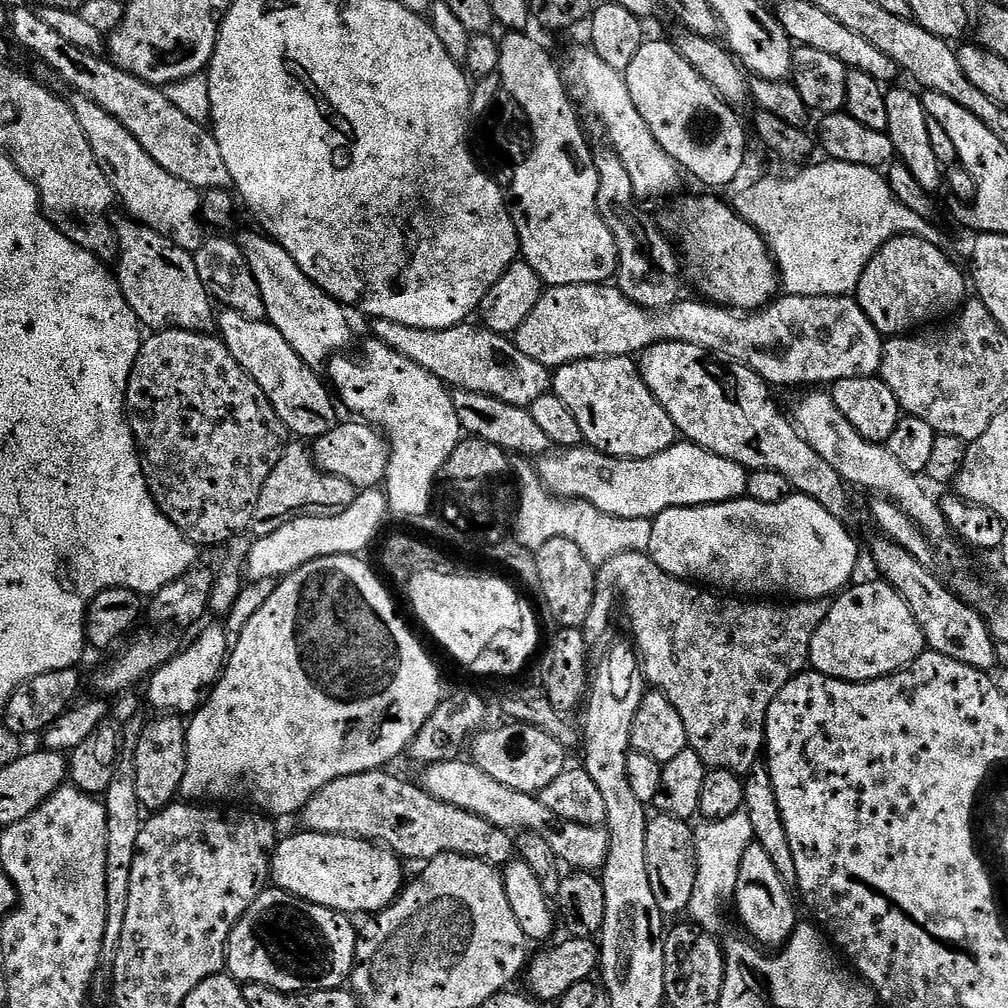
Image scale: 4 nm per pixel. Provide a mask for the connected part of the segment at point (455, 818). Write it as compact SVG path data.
M388 770L363 772L322 786L322 790L315 792L302 810L303 827L310 832L371 840L405 861L427 862L443 852L474 856L497 866L513 859L514 840L505 829L486 822L486 818L478 818L478 814L450 806L429 792L417 788L416 793L410 781L399 780L390 773Z

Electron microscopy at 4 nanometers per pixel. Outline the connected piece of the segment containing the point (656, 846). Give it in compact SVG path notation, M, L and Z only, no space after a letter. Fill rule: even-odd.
M656 814L648 821L646 830L646 874L650 878L650 890L654 890L654 902L665 917L672 918L688 909L690 894L694 892L695 848L693 825L673 816Z

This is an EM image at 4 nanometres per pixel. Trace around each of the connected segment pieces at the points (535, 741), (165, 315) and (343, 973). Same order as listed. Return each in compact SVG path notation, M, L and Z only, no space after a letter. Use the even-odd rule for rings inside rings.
M512 723L516 724L504 724L501 728L485 727L471 737L471 763L486 770L486 774L502 782L502 786L510 786L510 790L539 794L543 788L550 786L550 782L554 782L554 778L558 778L558 774L564 772L565 745L554 739L551 732L543 732L533 724Z
M164 248L164 256L160 256L160 268L164 268L164 272L160 272L160 280L144 280L140 288L132 288L132 302L129 306L136 313L137 320L145 329L157 332L177 328L187 332L207 333L208 323L214 320L214 304L195 269L193 253L186 250L168 252L168 248ZM168 264L176 264L176 268L172 268L172 276L168 276Z
M272 886L261 890L252 905L228 931L226 972L233 980L244 984L261 984L279 992L325 992L338 988L351 977L355 965L355 931L347 932L340 925L341 913L317 904L306 904L288 892Z

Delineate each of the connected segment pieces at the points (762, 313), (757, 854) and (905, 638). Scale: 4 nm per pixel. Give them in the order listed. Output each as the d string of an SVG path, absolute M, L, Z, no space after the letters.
M615 283L603 284L559 284L547 287L534 310L517 332L512 341L516 349L533 358L550 370L574 361L619 356L635 357L652 344L678 342L698 346L713 358L729 364L741 364L763 378L769 386L777 384L788 388L791 384L806 386L831 386L846 378L875 377L880 369L880 359L884 353L884 340L879 330L866 318L860 305L848 296L789 296L781 295L781 300L769 303L759 310L733 310L704 298L685 300L680 298L675 304L660 311L652 311L636 305L626 298L626 294Z
M755 842L750 845L746 854L742 854L742 866L738 866L738 886L734 897L734 908L736 904L736 916L740 919L741 926L749 932L747 935L765 949L776 950L787 944L792 936L793 928L798 923L797 901L794 896L792 901L788 888L789 885L778 874L774 862L770 862L770 856L766 854L766 850L762 850L762 846Z
M886 582L879 583L853 583L852 589L841 591L831 601L826 618L808 647L808 658L815 671L836 680L877 680L907 668L925 651L924 635L910 606Z

